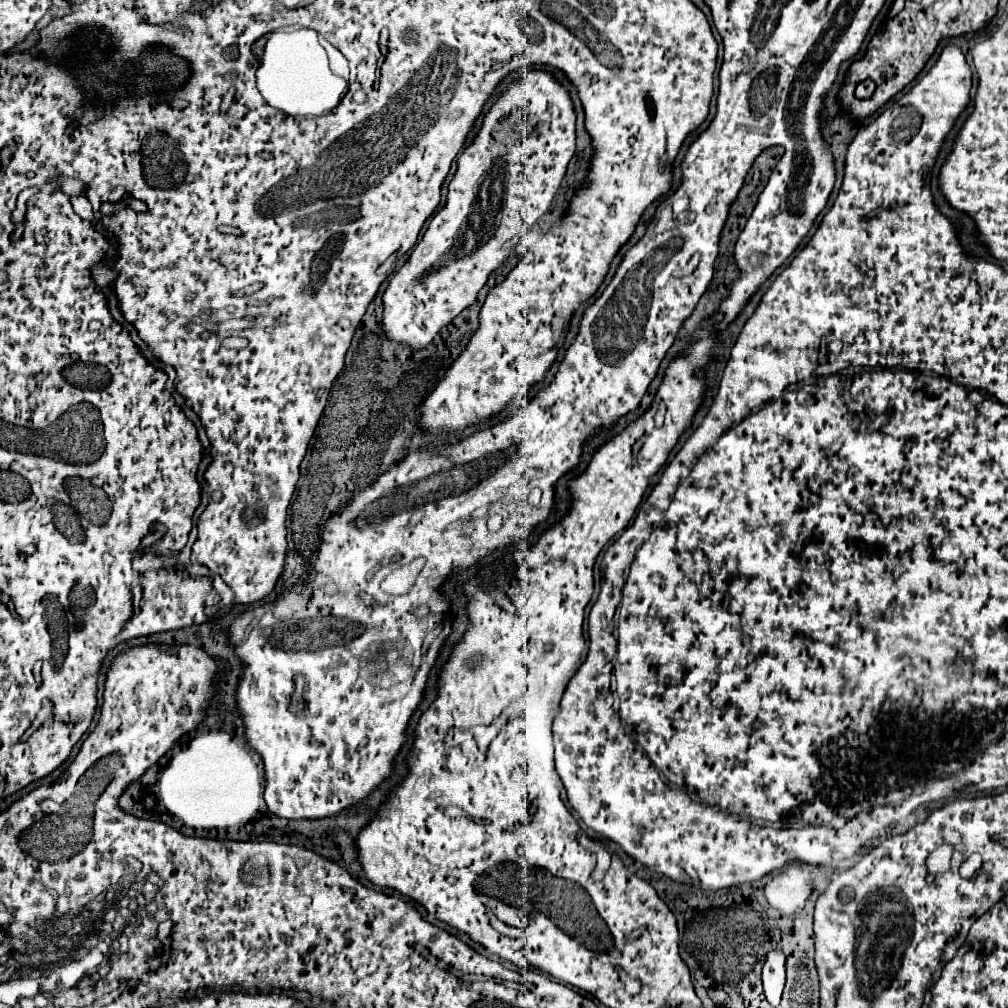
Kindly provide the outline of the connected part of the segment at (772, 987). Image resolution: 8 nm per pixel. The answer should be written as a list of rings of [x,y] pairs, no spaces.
[[[770,951],[766,955],[764,967],[762,967],[762,983],[764,983],[764,993],[766,999],[778,1007],[782,989],[786,983],[786,967],[784,967],[784,953],[782,951]]]

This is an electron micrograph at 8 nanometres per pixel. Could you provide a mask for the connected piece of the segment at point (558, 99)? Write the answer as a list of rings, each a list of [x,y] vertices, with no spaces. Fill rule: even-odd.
[[[526,71],[520,81],[514,81],[492,105],[476,139],[458,157],[458,171],[450,181],[446,205],[432,217],[426,233],[382,295],[382,331],[386,339],[420,351],[432,343],[442,327],[476,301],[490,273],[496,271],[516,247],[520,229],[534,225],[550,209],[566,165],[576,151],[574,123],[576,115],[570,95],[548,71]]]

